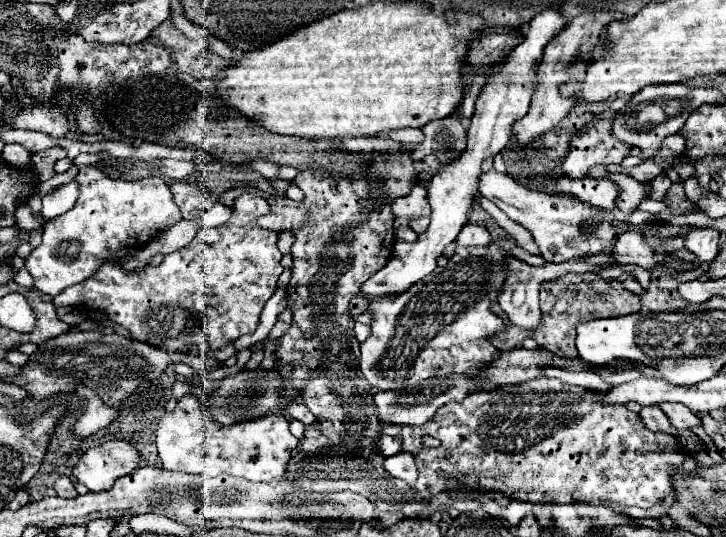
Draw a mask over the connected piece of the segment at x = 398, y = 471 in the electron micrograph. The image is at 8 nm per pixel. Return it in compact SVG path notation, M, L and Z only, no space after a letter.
M401 451L401 453L395 453L395 455L387 457L385 467L387 467L387 471L393 477L399 477L399 479L407 481L411 487L415 485L415 481L417 481L417 467L413 463L413 455L411 453Z

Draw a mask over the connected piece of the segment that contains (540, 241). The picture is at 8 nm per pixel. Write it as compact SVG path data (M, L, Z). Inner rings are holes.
M491 169L489 173L481 173L479 177L479 193L493 201L501 211L505 211L515 223L523 225L535 239L535 243L541 249L541 255L547 261L571 261L571 259L585 259L603 253L609 249L619 229L609 223L589 223L589 221L577 221L579 215L593 215L593 207L589 203L583 203L575 195L549 195L543 191L533 191L523 185L519 185L515 179L511 179L507 173L497 173Z

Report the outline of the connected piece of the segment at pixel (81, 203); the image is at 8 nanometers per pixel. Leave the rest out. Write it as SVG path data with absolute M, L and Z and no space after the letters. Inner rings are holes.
M85 165L79 167L77 181L81 181L81 195L75 207L45 225L43 243L23 263L35 279L35 287L51 297L91 277L97 265L109 259L119 247L145 247L153 237L181 219L181 211L173 203L171 187L163 177L123 181Z

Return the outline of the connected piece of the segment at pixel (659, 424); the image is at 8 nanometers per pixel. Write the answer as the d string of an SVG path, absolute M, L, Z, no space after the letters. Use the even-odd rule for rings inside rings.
M649 407L649 409L641 409L639 411L639 417L643 419L645 427L649 431L663 431L663 433L669 433L669 435L677 435L677 431L669 425L669 419L665 417L665 413L659 409L659 407Z

